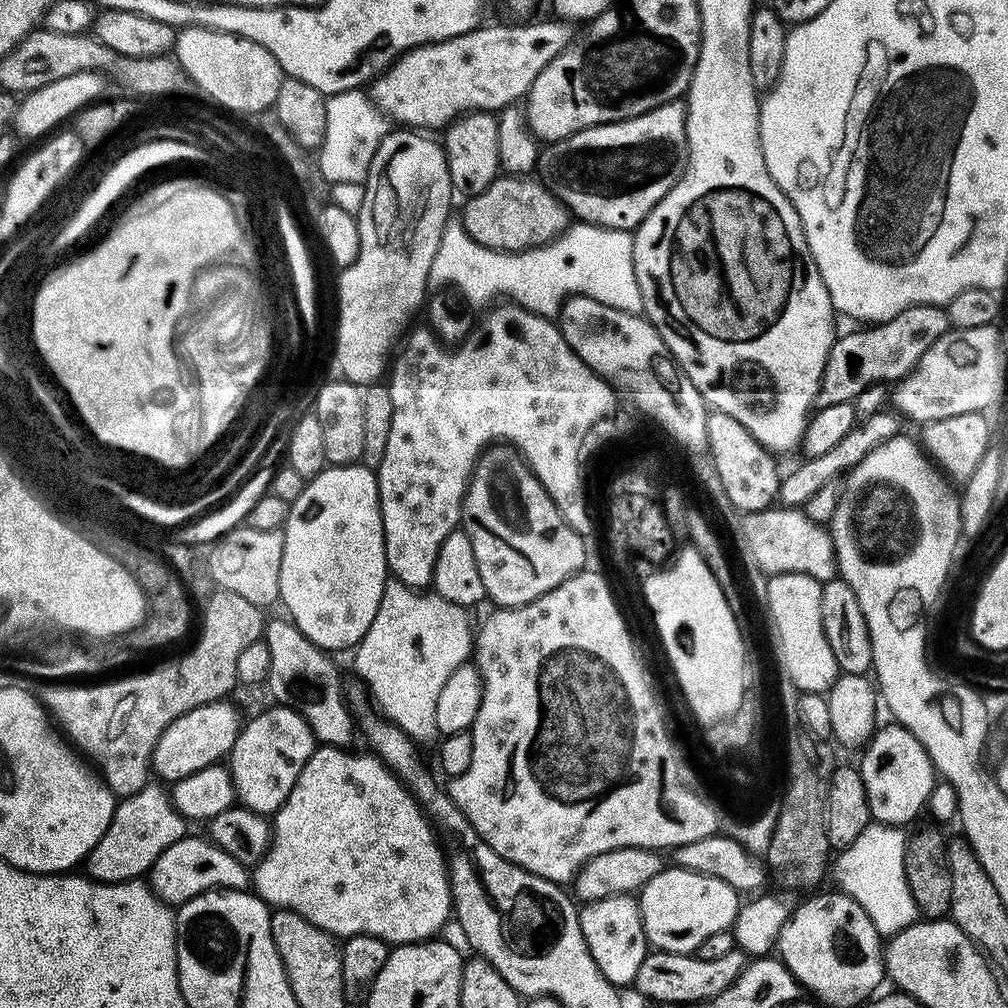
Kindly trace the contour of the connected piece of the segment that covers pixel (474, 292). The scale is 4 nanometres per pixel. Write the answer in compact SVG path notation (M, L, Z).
M449 219L442 242L431 263L429 283L438 288L454 286L469 307L484 306L497 293L512 294L511 299L529 312L555 317L564 300L574 295L588 296L612 309L641 315L645 293L638 288L633 266L633 235L627 229L604 228L576 222L548 244L522 252L498 252L474 242L463 223Z

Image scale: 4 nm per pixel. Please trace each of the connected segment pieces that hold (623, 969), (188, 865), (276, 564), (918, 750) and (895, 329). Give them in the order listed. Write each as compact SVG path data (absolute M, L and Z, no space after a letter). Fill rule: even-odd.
M632 894L603 896L600 900L585 903L579 913L582 934L598 970L602 970L604 977L614 985L631 985L638 974L638 966L642 966L650 951L637 897Z
M186 834L170 850L166 850L152 863L146 876L153 892L169 906L185 904L204 892L213 890L244 890L250 884L250 872L230 854L213 844L211 839Z
M237 526L225 532L219 540L211 545L207 553L208 569L212 575L213 585L217 589L242 594L252 604L267 606L280 594L280 567L282 566L283 535L277 530L252 529Z
M895 722L887 723L879 725L873 732L872 738L863 749L865 752L861 762L858 762L858 769L865 786L871 817L877 823L904 826L906 822L914 819L920 810L923 811L938 778L928 752L910 734L908 728Z
M913 304L897 316L873 324L876 325L865 332L848 332L845 336L843 333L832 344L824 377L820 379L820 391L815 398L820 408L855 401L855 396L862 395L871 384L903 380L915 368L922 354L926 354L936 339L950 328L949 315L939 304Z

